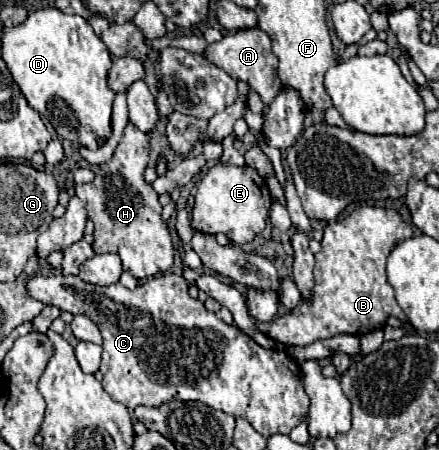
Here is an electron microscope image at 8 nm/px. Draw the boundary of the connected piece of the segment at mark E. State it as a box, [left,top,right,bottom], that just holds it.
[191,162,271,244]

